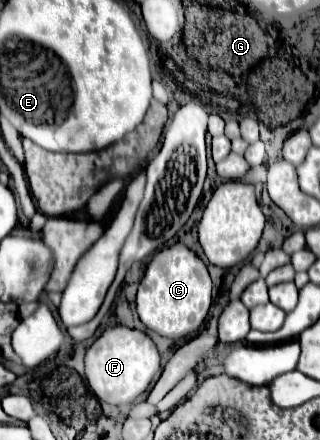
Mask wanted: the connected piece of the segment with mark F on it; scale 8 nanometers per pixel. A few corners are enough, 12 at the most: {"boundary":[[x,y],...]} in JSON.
{"boundary":[[130,327],[86,351],[92,393],[110,405],[142,395],[160,355]]}

